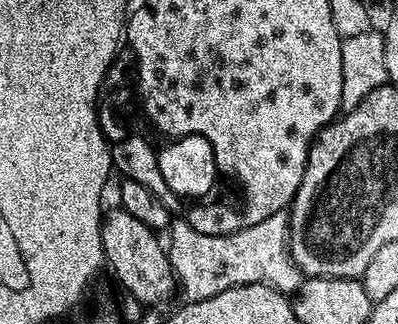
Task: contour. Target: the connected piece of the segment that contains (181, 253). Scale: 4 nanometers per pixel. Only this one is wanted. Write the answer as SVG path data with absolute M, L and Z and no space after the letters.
M285 211L256 222L256 226L241 228L238 232L229 232L223 236L200 234L188 222L175 219L168 229L168 251L170 265L174 271L177 291L182 292L185 303L200 302L220 294L223 287L235 288L249 284L263 284L275 288L277 292L294 294L304 284L302 271L290 257L288 243L288 216Z

